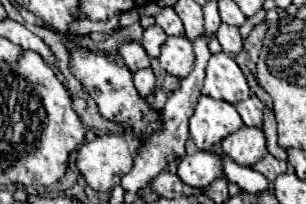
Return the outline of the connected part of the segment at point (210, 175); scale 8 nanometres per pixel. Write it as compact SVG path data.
M217 149L197 151L195 155L185 155L177 165L177 175L187 185L209 187L215 179L225 177L223 155Z

